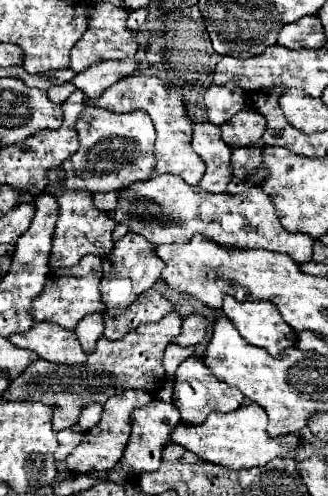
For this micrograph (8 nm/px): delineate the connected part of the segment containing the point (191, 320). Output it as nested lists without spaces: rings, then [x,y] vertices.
[[[191,313],[181,327],[181,333],[177,335],[177,339],[173,339],[173,343],[181,345],[181,347],[189,347],[189,345],[199,345],[205,339],[205,331],[207,331],[207,319],[199,313]]]

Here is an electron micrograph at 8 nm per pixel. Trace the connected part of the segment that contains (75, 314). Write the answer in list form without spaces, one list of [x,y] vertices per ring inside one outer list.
[[[85,255],[73,267],[53,269],[53,273],[49,273],[49,279],[45,283],[45,289],[31,303],[33,321],[37,321],[37,323],[47,321],[47,323],[57,323],[63,329],[75,329],[79,319],[83,319],[85,315],[103,311],[101,295],[99,295],[99,289],[97,289],[101,277],[103,277],[101,259],[95,257],[95,255]]]

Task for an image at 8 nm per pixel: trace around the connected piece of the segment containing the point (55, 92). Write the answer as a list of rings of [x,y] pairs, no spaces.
[[[61,83],[61,85],[53,85],[47,91],[47,95],[49,95],[49,99],[53,99],[53,103],[63,103],[73,91],[75,91],[73,83]]]

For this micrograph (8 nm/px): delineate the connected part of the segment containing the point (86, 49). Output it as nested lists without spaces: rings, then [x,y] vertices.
[[[95,3],[95,5],[87,7],[87,15],[89,15],[89,27],[71,51],[71,69],[75,73],[87,69],[89,65],[97,63],[97,61],[127,59],[127,57],[135,55],[135,51],[137,51],[135,33],[125,27],[125,21],[127,21],[127,15],[129,15],[127,11],[121,11],[119,7],[115,7],[111,3]]]

